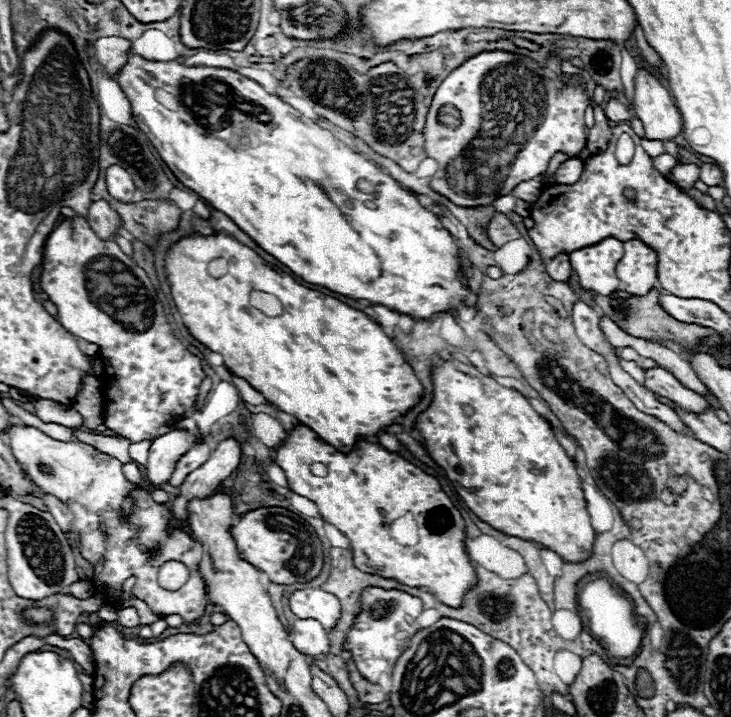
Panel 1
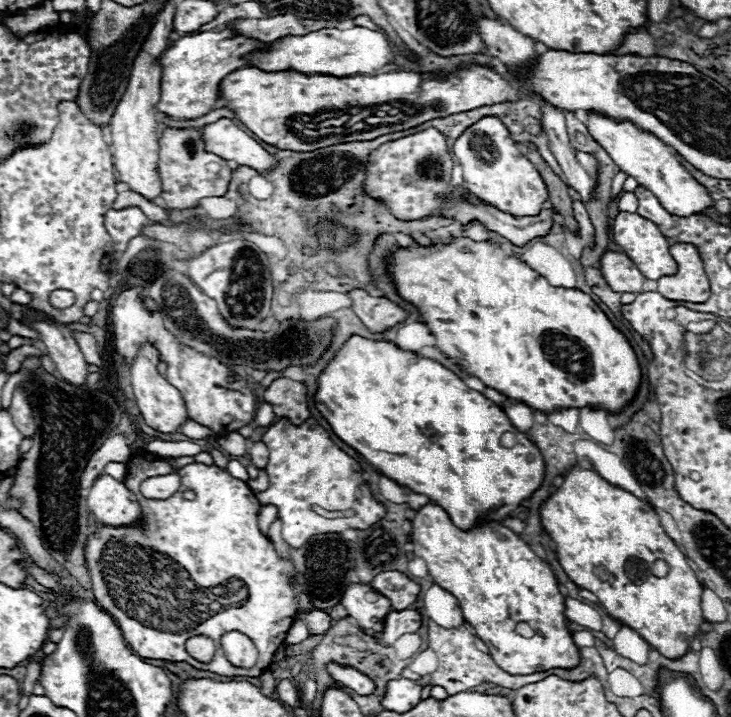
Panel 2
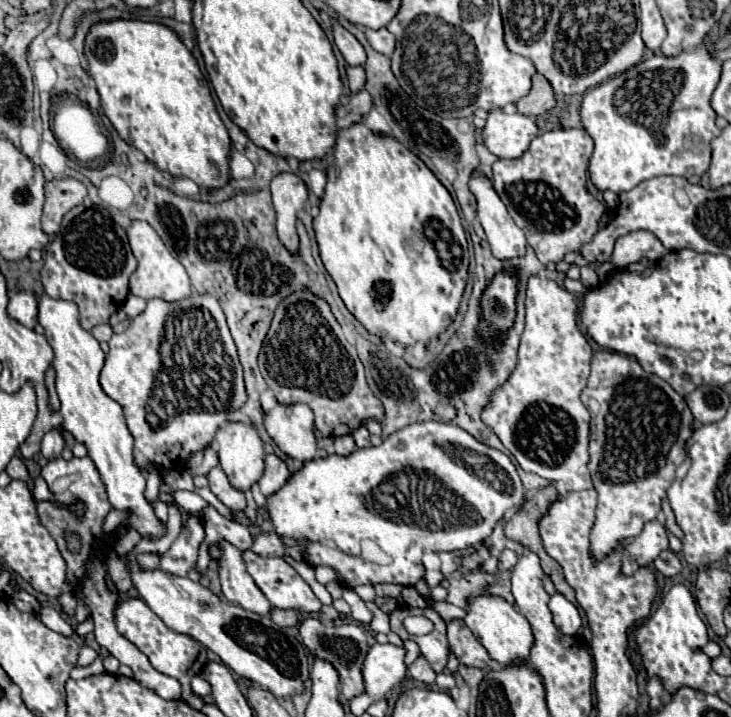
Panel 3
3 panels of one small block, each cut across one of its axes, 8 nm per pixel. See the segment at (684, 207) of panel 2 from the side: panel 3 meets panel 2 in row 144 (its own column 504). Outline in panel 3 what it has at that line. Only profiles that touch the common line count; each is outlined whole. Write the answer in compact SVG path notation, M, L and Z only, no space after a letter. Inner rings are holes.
M478 596L470 600L468 616L464 618L466 626L472 630L472 634L478 638L478 642L486 648L492 660L496 660L502 666L514 666L514 664L526 664L534 636L528 620L506 600L498 596Z

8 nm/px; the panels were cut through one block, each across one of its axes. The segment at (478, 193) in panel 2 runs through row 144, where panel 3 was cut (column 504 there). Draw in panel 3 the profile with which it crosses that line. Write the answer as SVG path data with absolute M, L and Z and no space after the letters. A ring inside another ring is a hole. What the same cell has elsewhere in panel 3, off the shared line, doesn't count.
M420 422L420 424L410 424L398 432L394 432L392 436L388 436L382 446L372 446L372 448L362 448L356 450L350 456L338 456L338 454L330 454L326 458L316 458L310 462L304 462L302 470L296 472L294 476L290 476L290 480L268 498L266 508L270 512L270 520L276 526L276 532L282 538L294 538L300 542L310 542L308 544L308 564L310 566L332 566L340 572L340 578L344 580L344 584L348 586L356 586L356 584L380 584L380 582L390 582L390 584L402 584L402 586L414 586L422 574L424 574L424 566L422 566L422 554L424 552L450 552L450 550L464 550L476 542L486 540L492 530L494 524L500 522L504 518L504 514L510 508L520 510L524 504L524 486L520 482L520 476L516 472L516 466L512 464L512 460L496 450L490 448L482 442L478 442L472 434L468 434L466 430L462 430L460 426L454 424L446 424L446 422ZM364 540L370 540L374 546L366 546Z

